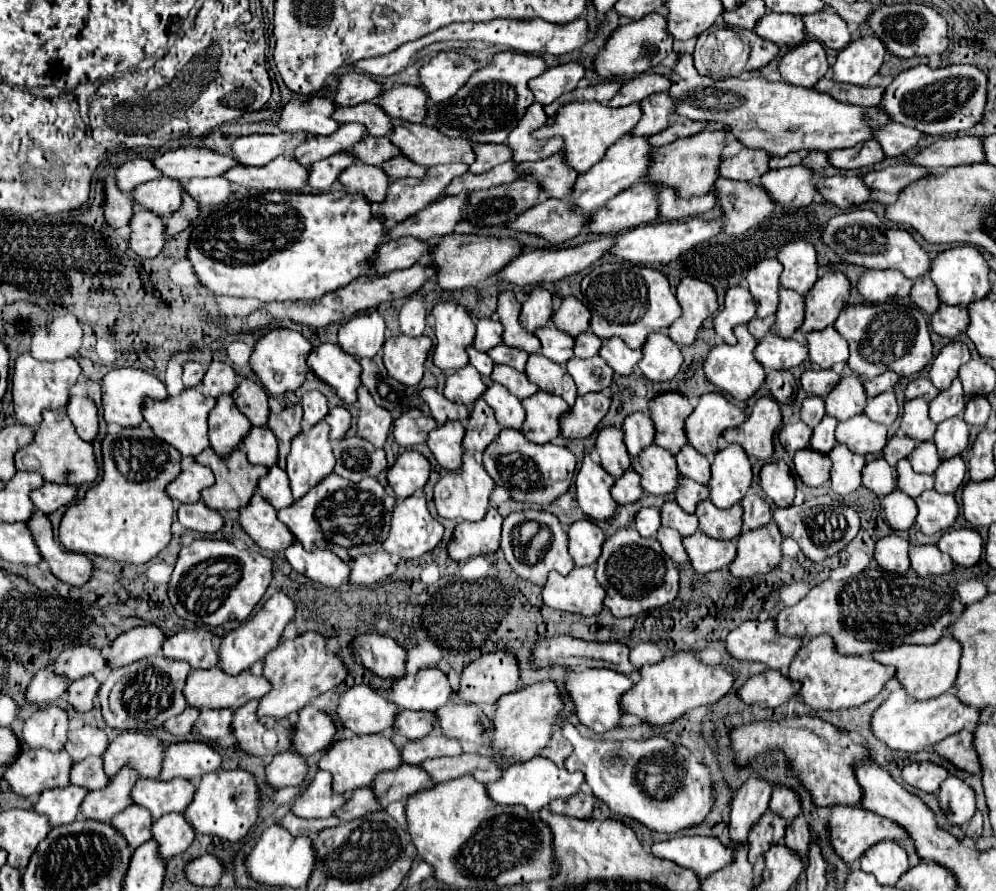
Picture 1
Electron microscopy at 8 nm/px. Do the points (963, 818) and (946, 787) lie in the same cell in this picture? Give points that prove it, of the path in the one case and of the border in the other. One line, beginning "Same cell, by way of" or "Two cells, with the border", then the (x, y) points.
Same cell, by way of (949, 786)

